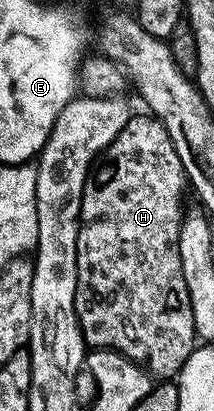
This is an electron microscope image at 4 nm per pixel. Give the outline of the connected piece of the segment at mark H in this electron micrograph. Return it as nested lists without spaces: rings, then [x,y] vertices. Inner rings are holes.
[[[149,113],[135,114],[120,129],[120,133],[102,152],[93,168],[92,177],[87,179],[82,198],[82,217],[78,229],[78,284],[76,285],[76,317],[82,330],[82,340],[87,348],[119,351],[133,363],[143,364],[151,376],[158,381],[170,381],[181,376],[182,366],[188,361],[196,346],[194,322],[192,321],[192,301],[188,297],[188,285],[184,285],[184,269],[180,269],[180,225],[184,214],[182,190],[187,190],[188,180],[180,157],[176,157],[176,145],[168,137],[168,129],[159,119]]]

